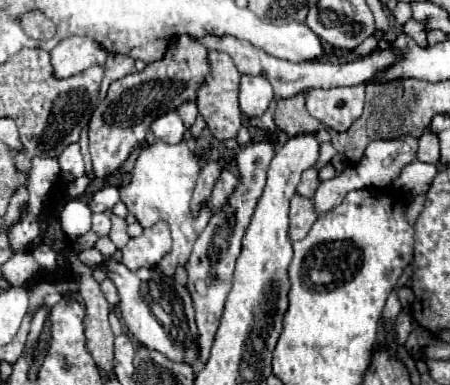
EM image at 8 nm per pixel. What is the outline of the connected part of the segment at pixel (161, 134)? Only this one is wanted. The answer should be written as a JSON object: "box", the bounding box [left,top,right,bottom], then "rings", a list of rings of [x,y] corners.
{"box":[149,111,185,143],"rings":[[[169,111],[169,113],[153,119],[153,123],[149,125],[149,131],[165,143],[179,143],[179,141],[183,141],[185,127],[183,127],[183,121],[177,115],[177,111]]]}

